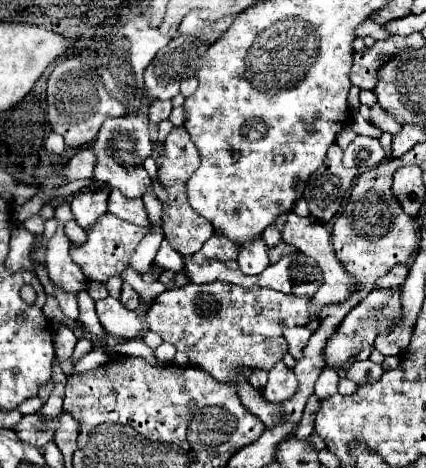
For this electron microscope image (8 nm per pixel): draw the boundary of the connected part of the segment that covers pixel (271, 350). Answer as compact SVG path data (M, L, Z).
M220 281L204 285L188 283L180 289L164 291L146 311L146 323L164 341L184 351L190 365L202 367L220 383L234 385L242 405L248 407L248 399L254 401L256 391L240 369L270 371L288 352L282 331L286 327L306 325L312 319L308 311L310 305L312 297L284 295L262 287L246 289Z

